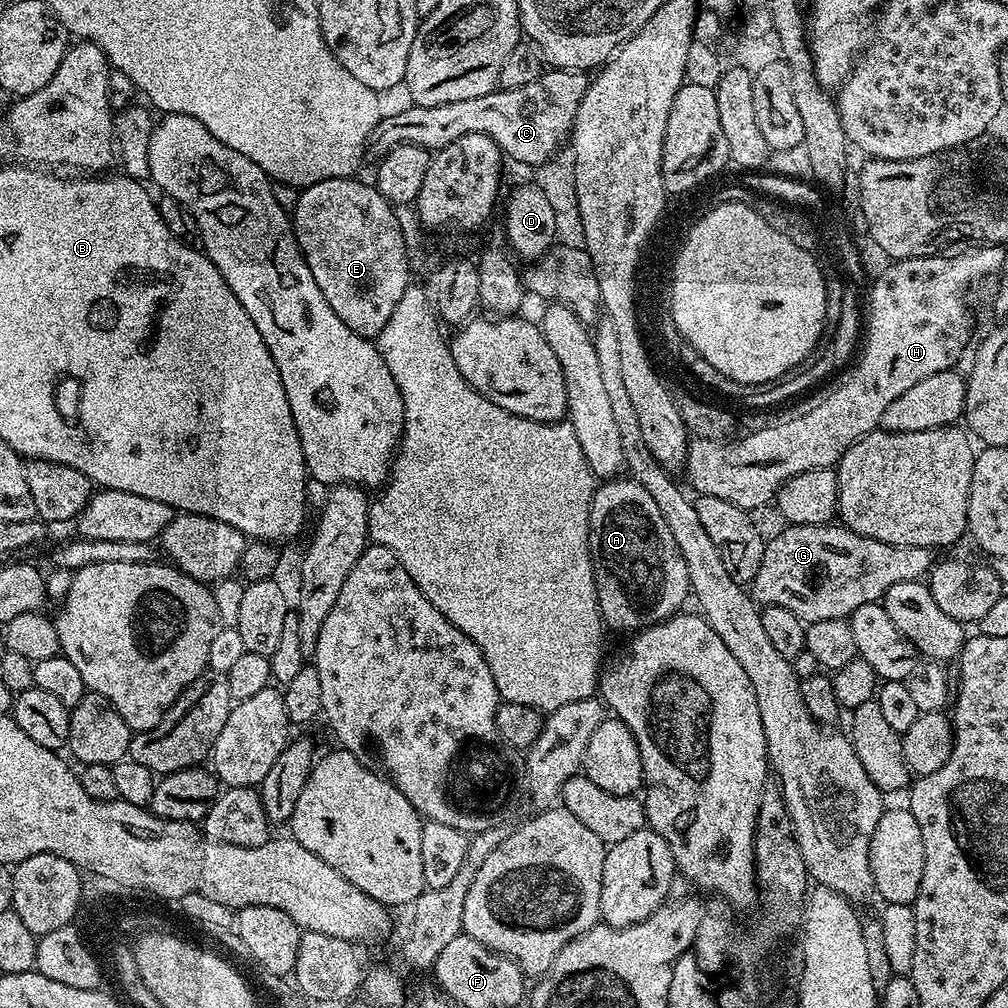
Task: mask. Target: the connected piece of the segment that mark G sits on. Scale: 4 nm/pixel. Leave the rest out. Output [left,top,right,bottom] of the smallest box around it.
[750,522,934,624]

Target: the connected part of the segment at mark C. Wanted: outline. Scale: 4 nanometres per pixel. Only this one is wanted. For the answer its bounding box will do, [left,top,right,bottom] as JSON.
[370,70,590,166]

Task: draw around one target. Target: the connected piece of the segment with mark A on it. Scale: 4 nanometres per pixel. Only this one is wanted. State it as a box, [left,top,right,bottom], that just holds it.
[588,478,690,634]

